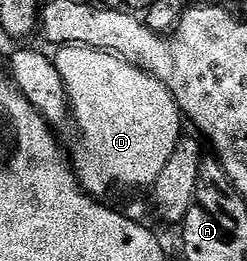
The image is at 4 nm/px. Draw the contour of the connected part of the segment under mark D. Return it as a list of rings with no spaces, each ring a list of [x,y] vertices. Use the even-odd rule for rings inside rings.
[[[65,45],[56,48],[53,60],[71,100],[71,115],[74,128],[79,128],[79,142],[73,152],[75,176],[83,190],[96,199],[106,198],[106,193],[116,185],[119,189],[143,189],[154,186],[173,147],[177,147],[181,136],[178,103],[157,78],[150,77],[143,69],[124,61],[113,53],[102,53],[96,49],[84,49],[81,45]]]

